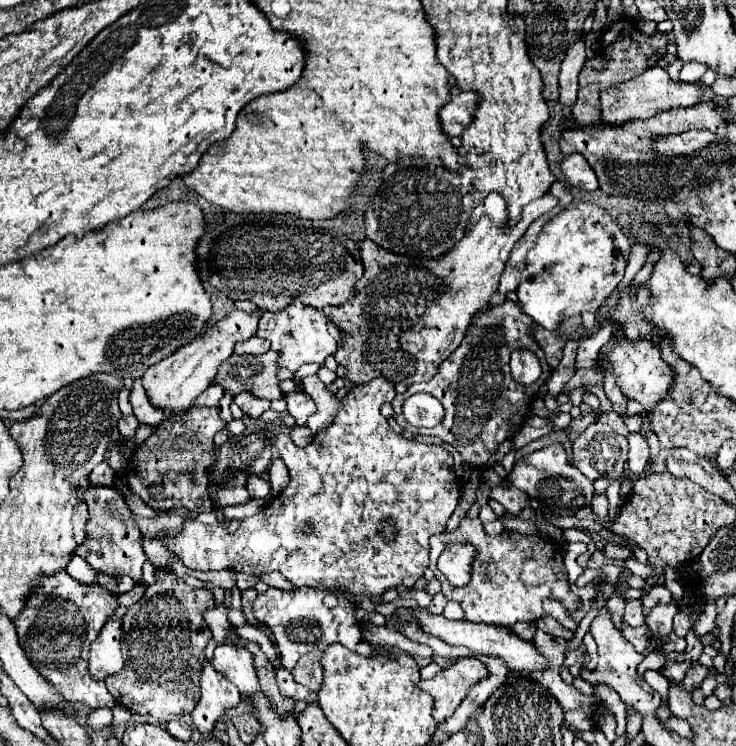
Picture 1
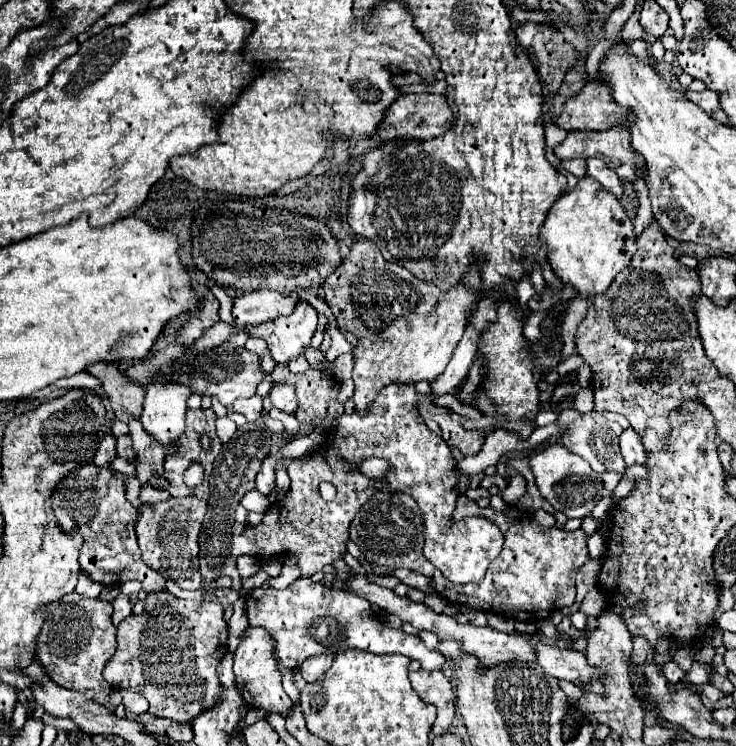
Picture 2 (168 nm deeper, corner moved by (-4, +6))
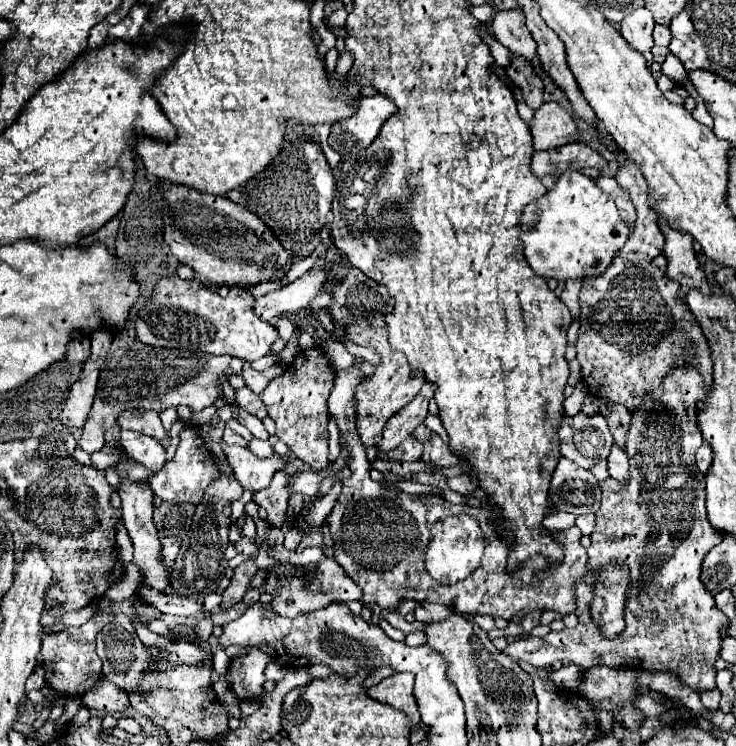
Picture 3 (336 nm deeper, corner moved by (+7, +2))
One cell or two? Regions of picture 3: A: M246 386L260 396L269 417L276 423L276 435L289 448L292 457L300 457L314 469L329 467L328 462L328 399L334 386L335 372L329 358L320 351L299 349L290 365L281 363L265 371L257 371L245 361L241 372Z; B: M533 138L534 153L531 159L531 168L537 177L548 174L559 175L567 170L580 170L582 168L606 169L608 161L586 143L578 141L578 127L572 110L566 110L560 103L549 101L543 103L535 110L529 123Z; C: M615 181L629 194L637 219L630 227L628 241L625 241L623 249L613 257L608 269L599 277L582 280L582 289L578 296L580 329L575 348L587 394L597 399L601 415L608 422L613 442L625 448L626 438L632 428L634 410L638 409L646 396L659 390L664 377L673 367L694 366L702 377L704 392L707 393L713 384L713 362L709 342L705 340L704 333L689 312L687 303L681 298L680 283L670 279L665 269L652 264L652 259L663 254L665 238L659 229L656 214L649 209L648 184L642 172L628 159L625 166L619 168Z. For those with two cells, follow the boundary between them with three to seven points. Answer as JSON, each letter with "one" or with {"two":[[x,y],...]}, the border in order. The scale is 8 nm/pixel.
{"A":{"two":[[286,365],[283,372],[275,376],[263,388],[260,395]]},"B":{"two":[[577,141],[566,143],[556,148],[535,150]]},"C":{"two":[[597,399],[604,398],[615,403],[621,403],[632,412]]}}

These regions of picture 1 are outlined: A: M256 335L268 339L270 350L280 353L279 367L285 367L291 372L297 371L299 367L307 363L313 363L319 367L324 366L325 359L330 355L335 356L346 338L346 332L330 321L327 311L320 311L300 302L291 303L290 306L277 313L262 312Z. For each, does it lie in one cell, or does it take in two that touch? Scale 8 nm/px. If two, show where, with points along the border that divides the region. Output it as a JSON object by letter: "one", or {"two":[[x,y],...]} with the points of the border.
{"A":"one"}

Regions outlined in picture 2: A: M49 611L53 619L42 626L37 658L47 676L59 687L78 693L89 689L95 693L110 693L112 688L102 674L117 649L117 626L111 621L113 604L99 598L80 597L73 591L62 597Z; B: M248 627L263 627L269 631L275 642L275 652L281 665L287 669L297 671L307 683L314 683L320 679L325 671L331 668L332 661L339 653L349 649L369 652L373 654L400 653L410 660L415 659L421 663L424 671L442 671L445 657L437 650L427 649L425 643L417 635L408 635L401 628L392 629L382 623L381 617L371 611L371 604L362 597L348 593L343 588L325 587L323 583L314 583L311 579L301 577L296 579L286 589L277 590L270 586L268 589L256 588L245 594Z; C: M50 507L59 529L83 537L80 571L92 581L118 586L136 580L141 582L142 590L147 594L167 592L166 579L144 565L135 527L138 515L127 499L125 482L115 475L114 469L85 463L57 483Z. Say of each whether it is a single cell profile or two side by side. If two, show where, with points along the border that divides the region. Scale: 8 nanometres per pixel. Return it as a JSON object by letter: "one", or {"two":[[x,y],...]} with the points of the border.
{"A":"one","B":{"two":[[336,655],[332,652],[314,654],[309,656],[298,669]]},"C":"one"}

